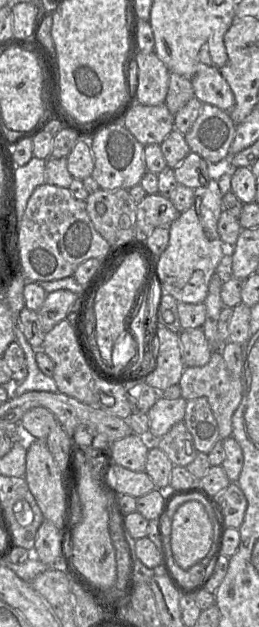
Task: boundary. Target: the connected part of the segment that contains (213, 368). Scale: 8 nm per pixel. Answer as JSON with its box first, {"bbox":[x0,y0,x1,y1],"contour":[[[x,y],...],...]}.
{"bbox":[179,350,242,439],"contour":[[[213,350],[209,362],[204,366],[185,367],[179,386],[181,397],[187,401],[207,399],[219,427],[220,439],[232,436],[232,416],[242,400],[242,381],[230,374],[220,350]]]}

